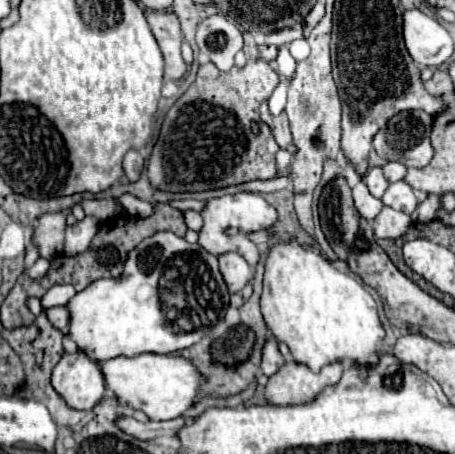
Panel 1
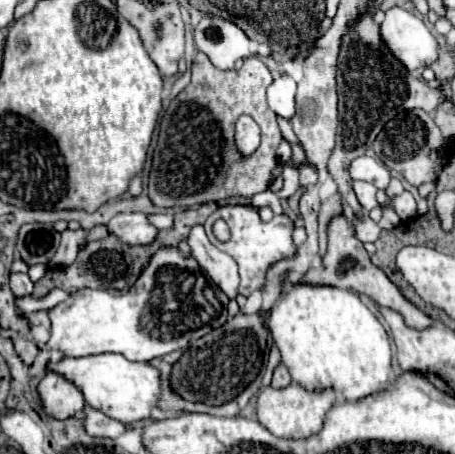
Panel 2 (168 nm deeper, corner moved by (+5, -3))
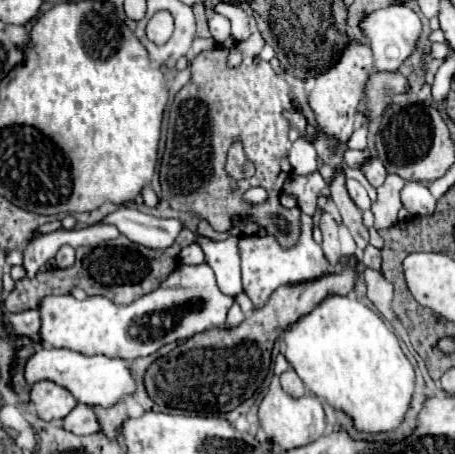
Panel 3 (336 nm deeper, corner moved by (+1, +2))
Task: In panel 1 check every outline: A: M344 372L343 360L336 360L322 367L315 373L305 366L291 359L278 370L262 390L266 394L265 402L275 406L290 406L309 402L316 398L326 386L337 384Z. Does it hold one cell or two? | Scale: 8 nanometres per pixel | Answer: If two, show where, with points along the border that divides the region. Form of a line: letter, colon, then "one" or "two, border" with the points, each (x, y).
A: one

